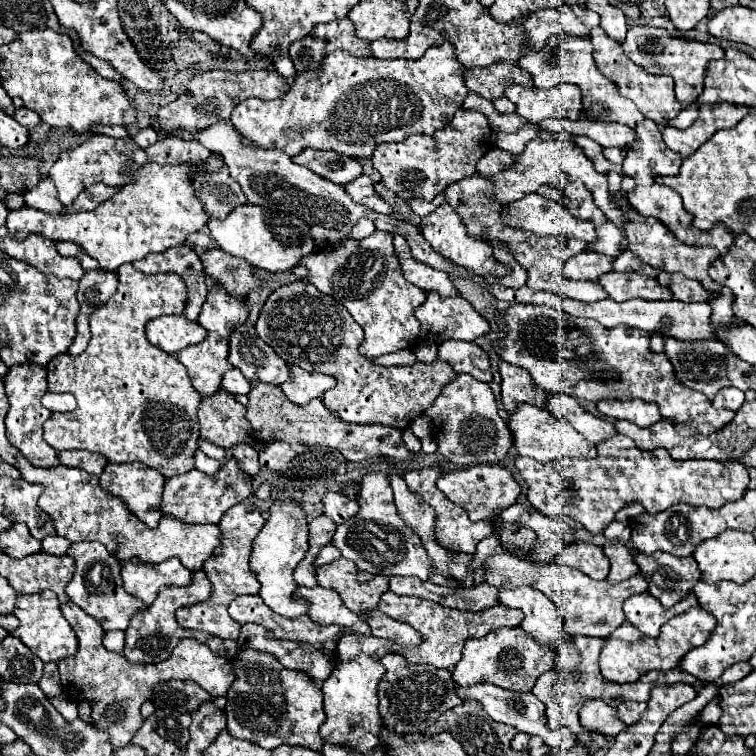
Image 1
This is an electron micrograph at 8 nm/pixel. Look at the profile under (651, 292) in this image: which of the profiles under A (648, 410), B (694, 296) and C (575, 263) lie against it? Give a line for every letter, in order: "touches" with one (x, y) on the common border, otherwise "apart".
A: apart
B: touches (671, 292)
C: touches (603, 274)

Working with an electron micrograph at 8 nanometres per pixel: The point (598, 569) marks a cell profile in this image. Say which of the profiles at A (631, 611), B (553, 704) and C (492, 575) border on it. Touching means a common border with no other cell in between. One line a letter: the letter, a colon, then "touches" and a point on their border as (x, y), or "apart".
A: apart
B: apart
C: touches (586, 574)

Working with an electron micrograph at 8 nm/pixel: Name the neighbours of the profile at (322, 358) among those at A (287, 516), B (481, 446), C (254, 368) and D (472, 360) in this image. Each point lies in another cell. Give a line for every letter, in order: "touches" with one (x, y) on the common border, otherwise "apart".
A: apart
B: touches (439, 394)
C: touches (273, 349)
D: touches (449, 365)

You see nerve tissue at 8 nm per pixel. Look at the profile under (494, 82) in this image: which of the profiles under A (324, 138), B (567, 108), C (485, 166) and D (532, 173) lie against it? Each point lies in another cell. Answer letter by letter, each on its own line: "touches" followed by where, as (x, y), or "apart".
A: touches (465, 82)
B: touches (516, 84)
C: apart
D: apart

